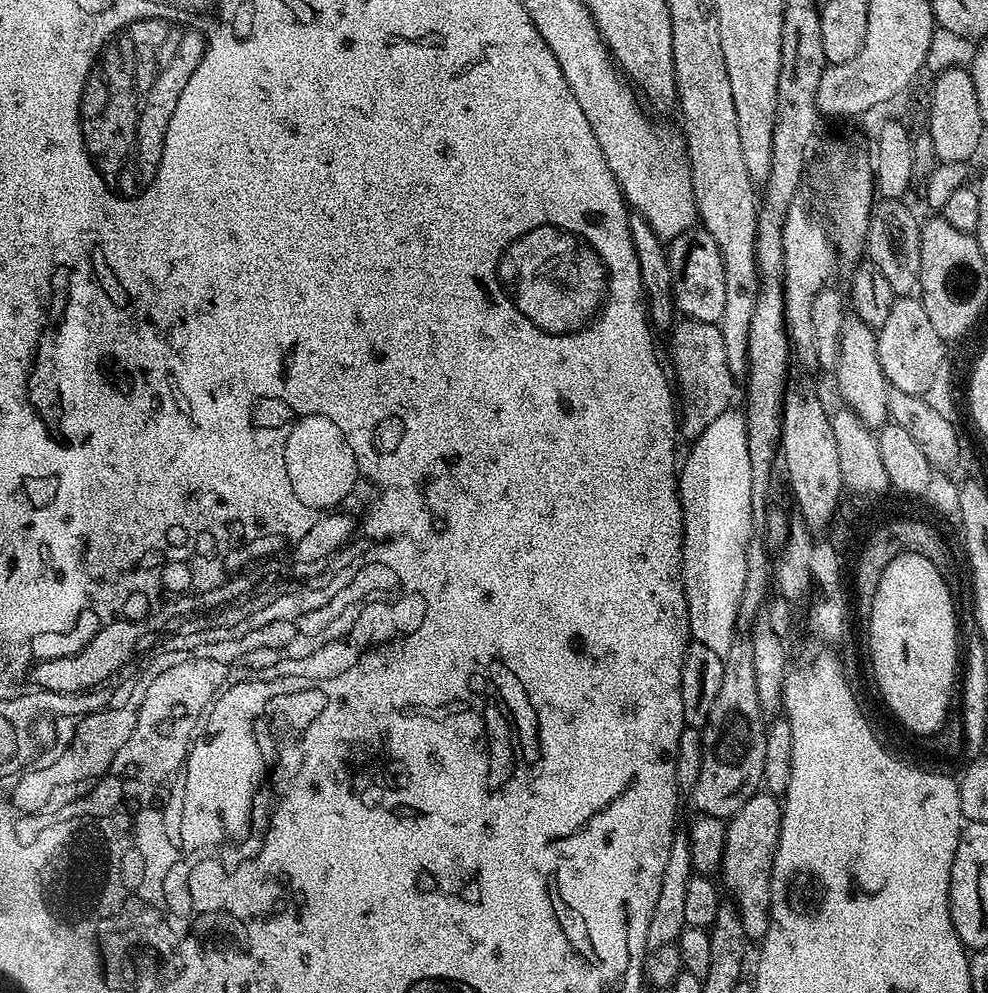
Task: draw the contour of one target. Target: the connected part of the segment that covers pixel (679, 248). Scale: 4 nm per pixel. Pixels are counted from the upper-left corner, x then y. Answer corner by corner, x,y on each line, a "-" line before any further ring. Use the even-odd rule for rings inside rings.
693,226
674,237
666,251
677,309
689,320
719,324
722,310
726,310
726,280
722,274
722,254
718,254
714,238
710,238
704,227

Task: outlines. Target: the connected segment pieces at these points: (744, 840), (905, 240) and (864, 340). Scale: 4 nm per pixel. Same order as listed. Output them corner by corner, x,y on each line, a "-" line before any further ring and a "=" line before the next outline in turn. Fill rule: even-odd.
761,790
755,796
750,797
727,821
728,829
726,830
726,848
724,857
720,863
718,873
719,879
724,879
723,887
732,891
731,899
736,905
736,913
742,918
742,930
746,930
749,941
763,941
766,930
772,924
770,918
770,886
772,885
772,863
774,854
778,850
778,838
780,837
780,814
782,804
775,795
768,791
=
881,199
873,207
870,226
866,234
867,259
874,266
878,266
880,273
890,282
890,290
894,290
897,298
911,296
920,287
920,267
922,254
920,253
921,221
904,205
903,199
=
855,318
849,319
840,339
840,361
834,373
840,396
845,405
858,414
858,418
869,428
876,430
889,419
888,394
890,385
878,362
877,333

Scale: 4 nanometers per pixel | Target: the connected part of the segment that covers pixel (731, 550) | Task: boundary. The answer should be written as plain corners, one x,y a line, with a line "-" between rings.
732,410
718,414
688,452
688,458
678,468
680,509
684,515
684,561
680,573
684,575
684,593
688,599
688,630
691,639
703,642
723,656
738,635
738,610
742,585
746,582
746,546
751,534
750,457
747,449
745,417

